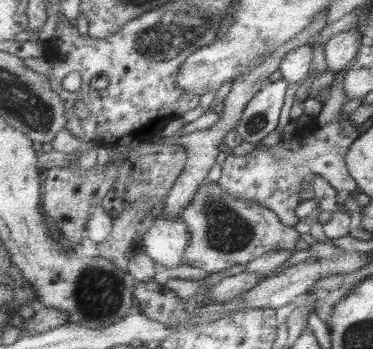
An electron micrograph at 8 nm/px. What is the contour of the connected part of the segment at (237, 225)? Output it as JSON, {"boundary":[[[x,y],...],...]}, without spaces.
{"boundary":[[[218,182],[205,183],[200,187],[194,201],[182,209],[182,219],[191,235],[183,261],[204,272],[222,272],[234,265],[245,266],[268,251],[292,251],[300,246],[300,233],[294,227],[283,225],[276,213],[258,203],[238,201],[226,193]]]}

